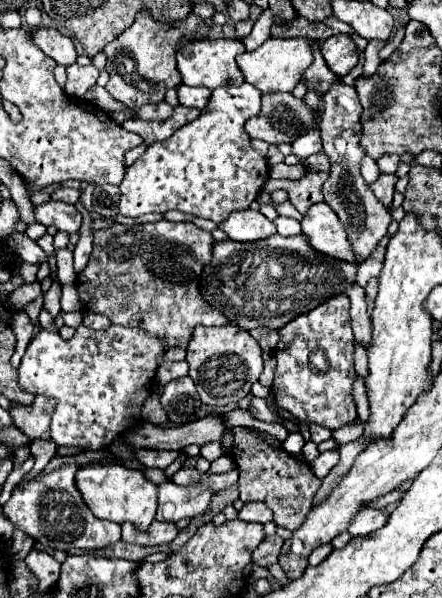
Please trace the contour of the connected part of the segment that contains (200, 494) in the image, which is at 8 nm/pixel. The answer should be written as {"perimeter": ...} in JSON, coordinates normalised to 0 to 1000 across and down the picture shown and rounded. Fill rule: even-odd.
{"perimeter":[[[394,806],[357,809],[357,873],[403,873],[407,866],[452,863],[480,833],[480,819],[457,809],[403,813]]]}

